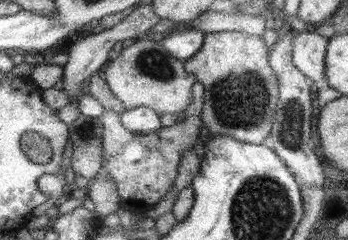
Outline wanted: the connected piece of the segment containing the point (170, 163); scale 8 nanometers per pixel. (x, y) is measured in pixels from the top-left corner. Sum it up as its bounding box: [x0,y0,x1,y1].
[99,81,205,213]

